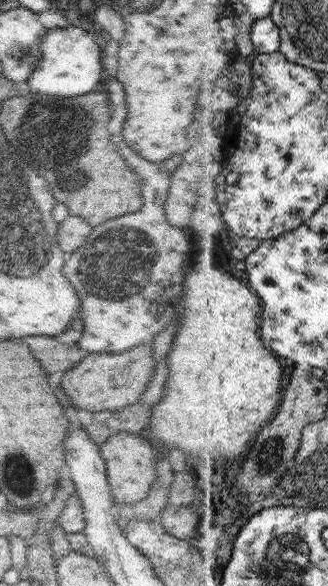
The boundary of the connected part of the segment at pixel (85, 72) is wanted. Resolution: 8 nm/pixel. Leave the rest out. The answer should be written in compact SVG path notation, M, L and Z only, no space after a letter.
M69 25L48 29L43 34L39 47L42 60L28 82L21 87L23 92L36 93L42 97L76 97L91 93L102 76L106 79L104 62L100 59L100 47L94 36L80 27Z

